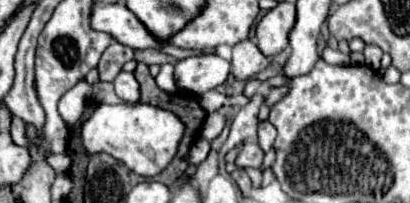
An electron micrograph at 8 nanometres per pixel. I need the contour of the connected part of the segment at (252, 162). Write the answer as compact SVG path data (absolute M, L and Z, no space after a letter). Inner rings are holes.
M246 143L246 145L242 145L242 151L236 157L236 165L242 169L246 169L246 167L258 169L262 165L262 157L264 157L264 153L256 143Z

